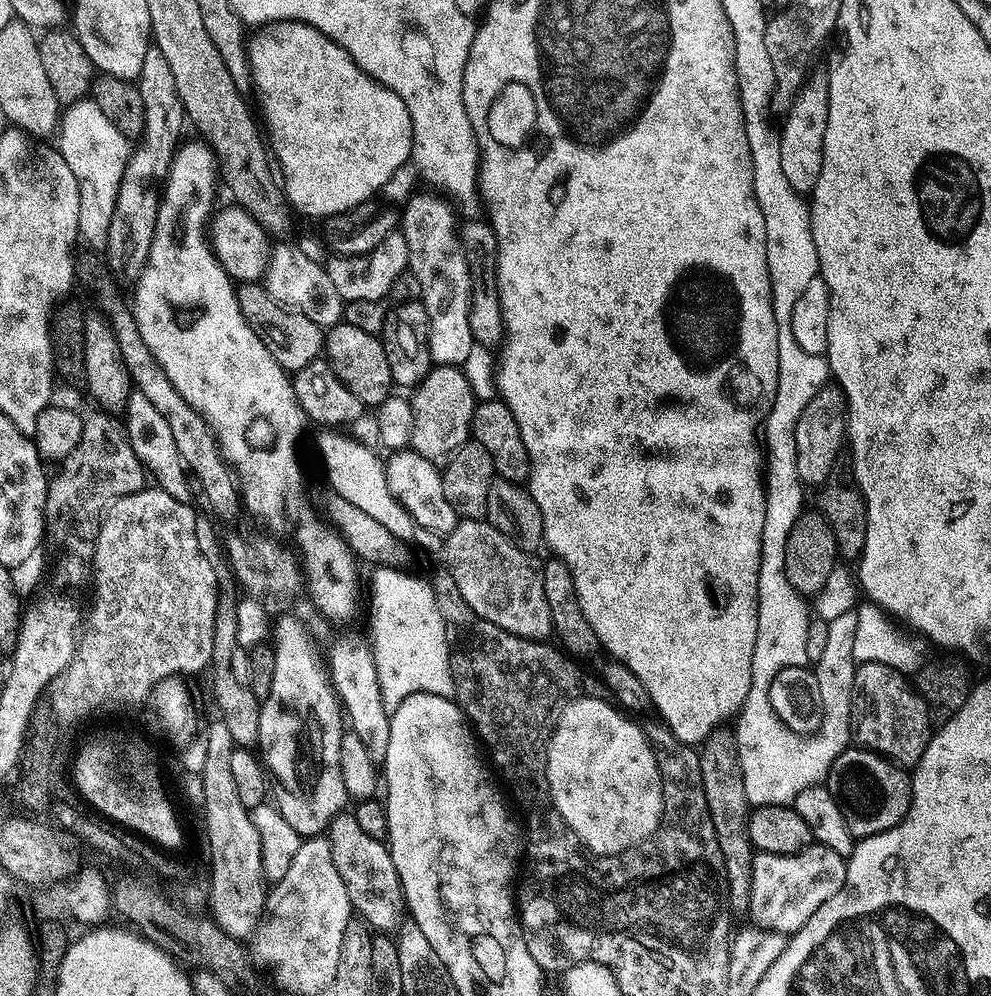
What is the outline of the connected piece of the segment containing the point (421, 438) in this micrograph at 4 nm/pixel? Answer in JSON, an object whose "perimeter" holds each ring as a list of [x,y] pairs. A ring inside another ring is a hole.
{"perimeter":[[[438,364],[422,378],[422,382],[411,389],[410,399],[414,414],[411,451],[422,454],[431,464],[443,466],[448,459],[469,443],[472,419],[477,406],[474,390],[466,382],[463,367],[454,364]]]}

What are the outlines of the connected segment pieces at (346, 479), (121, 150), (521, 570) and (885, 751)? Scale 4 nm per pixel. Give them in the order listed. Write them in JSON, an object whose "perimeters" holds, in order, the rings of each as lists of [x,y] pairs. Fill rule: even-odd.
{"perimeters":[[[[320,430],[316,436],[316,448],[320,451],[320,460],[324,463],[324,472],[328,475],[327,487],[333,492],[342,494],[342,498],[346,498],[346,502],[351,502],[354,506],[358,506],[358,510],[363,510],[365,514],[370,514],[370,518],[382,522],[382,526],[386,526],[386,530],[395,538],[411,537],[414,521],[408,511],[400,505],[394,498],[394,494],[390,494],[390,486],[386,486],[386,470],[384,469],[385,461],[379,460],[366,445],[360,440],[355,440],[352,436],[347,436],[344,430]]],[[[90,98],[75,100],[63,109],[59,118],[58,150],[62,158],[66,158],[66,166],[74,170],[74,178],[78,178],[80,201],[78,202],[79,239],[84,240],[92,250],[103,250],[108,244],[110,218],[114,214],[114,202],[118,198],[118,186],[122,182],[122,174],[126,170],[130,151],[129,137],[124,136],[98,110],[98,106]]],[[[457,519],[454,530],[443,537],[443,558],[450,574],[454,574],[466,606],[470,606],[474,614],[527,640],[543,641],[553,635],[550,606],[546,603],[546,590],[542,590],[537,557],[514,546],[514,542],[487,519]]],[[[878,662],[857,664],[854,692],[858,697],[859,708],[858,719],[854,724],[855,739],[863,747],[879,752],[901,766],[915,766],[926,750],[934,723],[928,703],[916,692],[909,677]]]]}

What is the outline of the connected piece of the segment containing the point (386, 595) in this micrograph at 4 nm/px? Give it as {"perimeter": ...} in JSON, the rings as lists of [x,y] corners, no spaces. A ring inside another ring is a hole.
{"perimeter":[[[380,572],[372,580],[376,593],[372,596],[370,643],[374,662],[378,666],[382,702],[390,714],[407,696],[415,692],[429,692],[449,698],[455,697],[456,694],[448,661],[448,631],[442,622],[442,614],[438,614],[438,606],[434,600],[424,600],[424,585],[427,582],[427,579],[411,576],[408,572]]]}

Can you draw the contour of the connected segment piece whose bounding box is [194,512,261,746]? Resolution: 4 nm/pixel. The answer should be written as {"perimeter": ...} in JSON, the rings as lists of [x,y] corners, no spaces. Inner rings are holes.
{"perimeter":[[[203,512],[196,513],[194,530],[197,534],[197,543],[202,554],[205,555],[206,562],[210,565],[210,570],[214,573],[216,589],[218,590],[218,607],[215,610],[214,642],[212,643],[212,663],[210,673],[212,672],[212,692],[216,698],[216,704],[220,707],[219,717],[226,722],[230,729],[230,736],[235,745],[252,746],[260,738],[260,701],[256,700],[251,693],[247,683],[234,678],[234,672],[231,670],[231,656],[233,649],[237,647],[240,638],[240,624],[236,619],[236,610],[238,604],[239,584],[236,581],[232,569],[229,566],[223,547],[219,546],[212,522],[211,515]]]}

